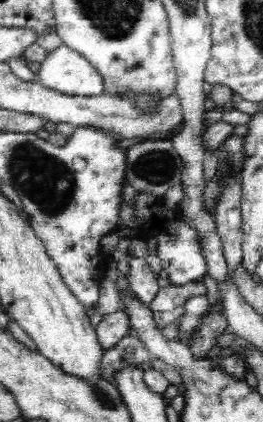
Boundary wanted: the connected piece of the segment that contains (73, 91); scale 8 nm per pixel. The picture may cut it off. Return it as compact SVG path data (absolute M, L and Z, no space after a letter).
M62 43L49 52L40 63L36 75L46 88L68 96L98 96L104 94L102 75L79 52Z

